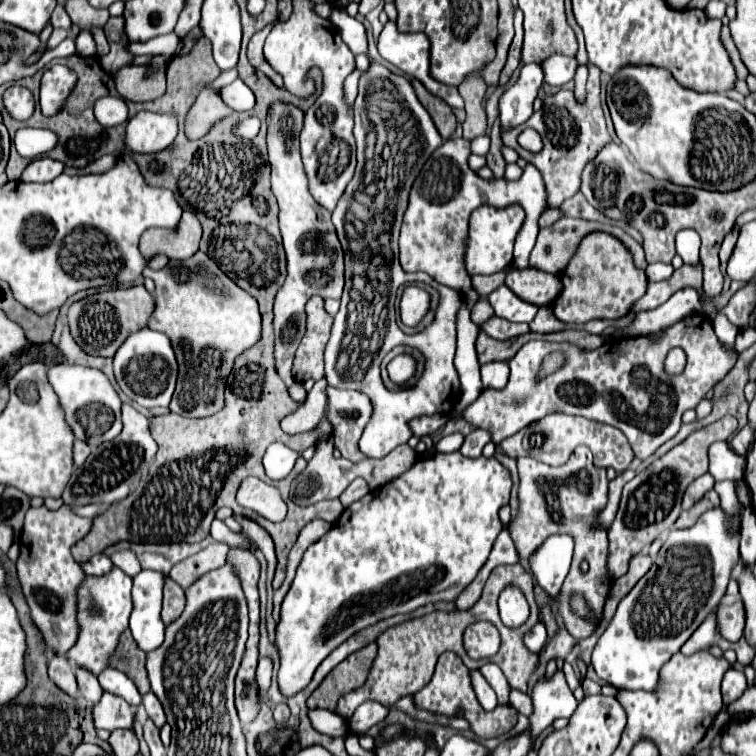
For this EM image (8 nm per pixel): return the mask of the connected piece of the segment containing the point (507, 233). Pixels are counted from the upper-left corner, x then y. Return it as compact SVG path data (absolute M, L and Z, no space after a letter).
M510 204L506 208L490 208L482 206L472 212L470 232L468 232L468 250L466 250L466 268L474 274L494 274L512 264L512 248L514 238L522 226L524 210L518 204Z

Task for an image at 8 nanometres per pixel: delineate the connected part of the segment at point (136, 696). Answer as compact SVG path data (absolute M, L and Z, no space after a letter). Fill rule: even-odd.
M106 668L106 670L100 672L98 680L100 680L100 686L102 686L104 690L122 696L128 704L132 704L132 706L140 706L140 704L142 704L140 692L136 690L134 682L130 682L124 672L120 672L120 670L116 670L116 668Z

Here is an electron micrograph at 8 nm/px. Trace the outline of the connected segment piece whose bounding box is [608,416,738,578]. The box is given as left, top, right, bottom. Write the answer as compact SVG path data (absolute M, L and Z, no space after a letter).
M724 416L722 420L708 424L702 430L692 432L684 442L674 446L668 454L654 460L646 470L636 474L622 492L618 514L608 528L608 576L618 578L626 574L628 560L652 544L664 530L672 528L682 512L682 496L686 488L702 474L708 472L708 448L714 442L724 442L738 432L738 420Z

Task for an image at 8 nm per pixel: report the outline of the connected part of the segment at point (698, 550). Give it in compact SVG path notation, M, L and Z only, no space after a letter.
M722 508L708 510L692 528L672 530L670 534L680 534L680 538L662 546L650 572L618 604L610 626L592 652L592 666L598 678L618 690L658 690L660 668L682 648L690 632L718 608L732 570L740 562L740 536L726 532Z

